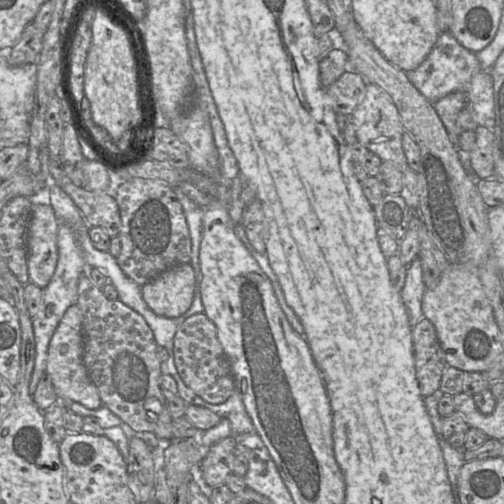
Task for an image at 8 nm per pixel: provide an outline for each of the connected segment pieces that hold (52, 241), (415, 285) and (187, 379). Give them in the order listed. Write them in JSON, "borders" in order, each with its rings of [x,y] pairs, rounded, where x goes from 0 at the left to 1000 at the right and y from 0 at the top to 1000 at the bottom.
{"borders":[[[[67,407],[54,456],[54,524],[60,560],[81,573],[95,565],[111,534],[115,448],[101,407]]],[[[827,510],[808,530],[806,556],[796,575],[796,589],[806,609],[815,649],[823,649],[841,629],[837,591],[843,575],[837,528]]],[[[405,619],[367,633],[345,669],[345,718],[357,750],[387,782],[413,800],[440,802],[466,774],[454,714],[431,667],[427,643]]]]}

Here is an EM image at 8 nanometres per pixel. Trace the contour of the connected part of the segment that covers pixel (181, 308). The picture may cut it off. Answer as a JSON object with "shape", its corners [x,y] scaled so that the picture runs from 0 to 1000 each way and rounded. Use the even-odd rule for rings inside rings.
{"shape":[[[377,522],[333,532],[280,567],[280,581],[308,623],[331,631],[355,629],[377,611],[385,591],[385,536]]]}

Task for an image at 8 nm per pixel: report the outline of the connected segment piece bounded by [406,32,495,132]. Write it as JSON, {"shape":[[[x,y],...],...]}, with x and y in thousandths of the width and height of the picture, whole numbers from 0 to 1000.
{"shape":[[[875,63],[837,127],[806,145],[817,167],[855,204],[863,204],[891,185],[919,183],[940,240],[978,262],[982,250],[980,175],[972,139],[958,139],[946,109],[915,89],[895,63]]]}

